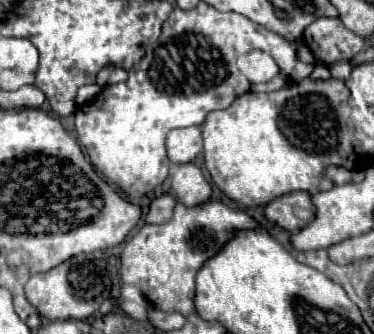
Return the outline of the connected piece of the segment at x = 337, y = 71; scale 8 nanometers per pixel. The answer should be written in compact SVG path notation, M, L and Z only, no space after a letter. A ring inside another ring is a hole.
M341 61L341 63L335 63L335 65L329 67L331 77L333 79L341 79L341 81L345 81L351 75L351 69L353 69L353 65L349 61Z

